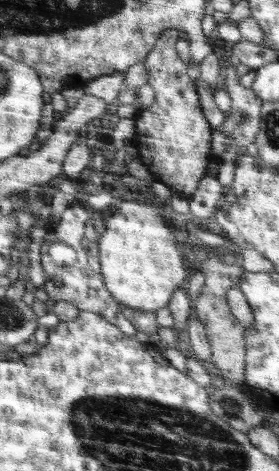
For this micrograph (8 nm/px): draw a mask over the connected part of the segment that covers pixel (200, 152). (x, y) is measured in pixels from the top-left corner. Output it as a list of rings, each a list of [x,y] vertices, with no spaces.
[[[175,29],[163,32],[153,51],[144,58],[148,75],[146,85],[153,88],[154,102],[135,114],[135,133],[132,143],[139,150],[138,156],[153,174],[154,181],[164,183],[172,193],[191,197],[207,173],[211,127],[205,111],[201,111],[195,83],[187,75],[185,63],[177,57],[175,41],[179,33]]]

